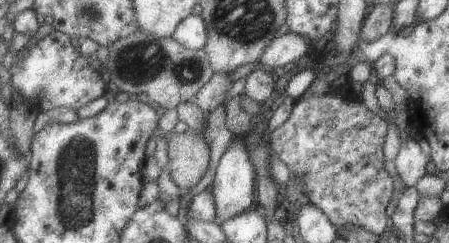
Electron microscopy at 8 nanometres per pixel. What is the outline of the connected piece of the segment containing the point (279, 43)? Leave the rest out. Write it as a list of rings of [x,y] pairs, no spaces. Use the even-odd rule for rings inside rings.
[[[292,31],[274,37],[259,56],[258,66],[286,66],[288,62],[296,62],[300,56],[311,46],[309,38],[302,35],[296,35]]]

